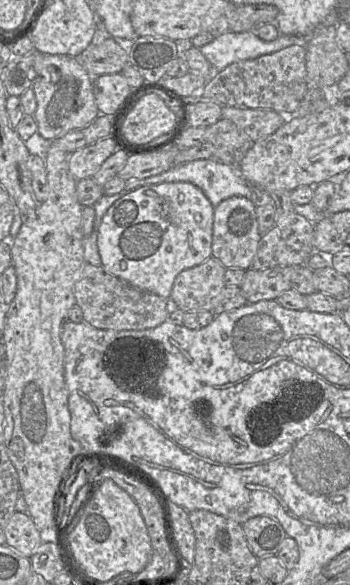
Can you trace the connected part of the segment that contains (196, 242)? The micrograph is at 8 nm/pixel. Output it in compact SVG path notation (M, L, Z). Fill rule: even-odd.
M170 182L149 185L140 187L128 193L127 195L117 200L107 210L102 218L98 232L97 246L103 268L110 274L116 276L117 278L121 279L122 281L136 289L149 293L154 293L163 299L170 298L171 290L177 275L186 269L202 264L204 261L212 256L214 209L215 207L204 195L202 190L194 184L188 182Z

